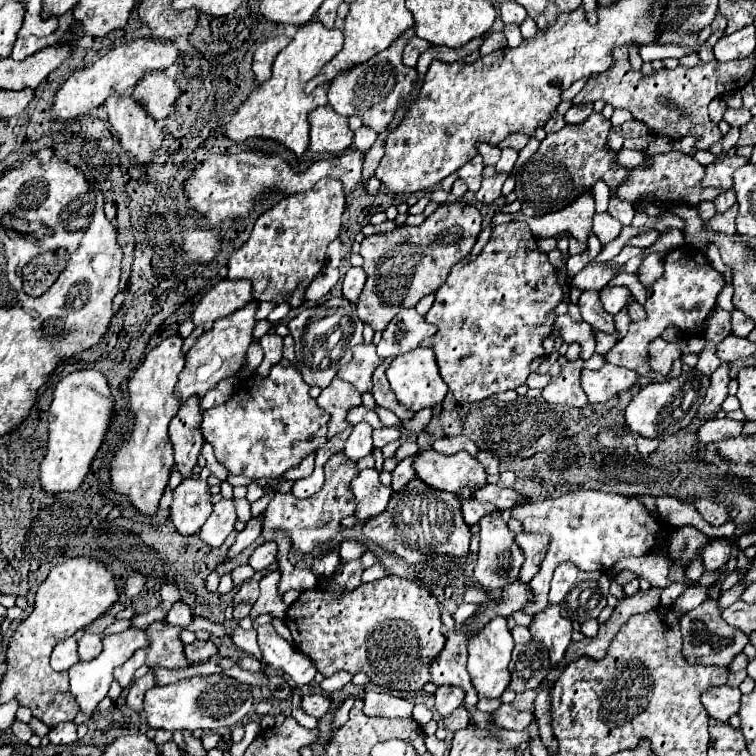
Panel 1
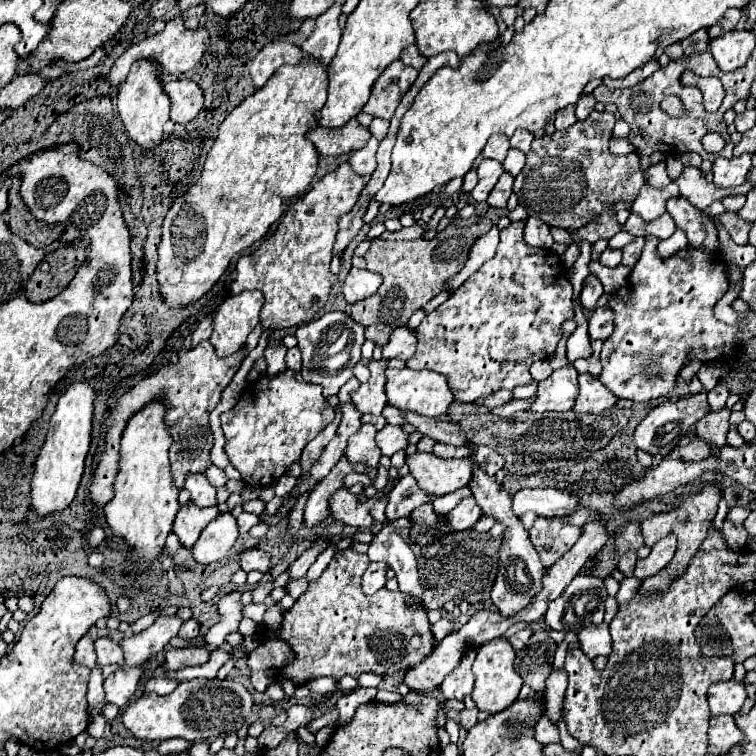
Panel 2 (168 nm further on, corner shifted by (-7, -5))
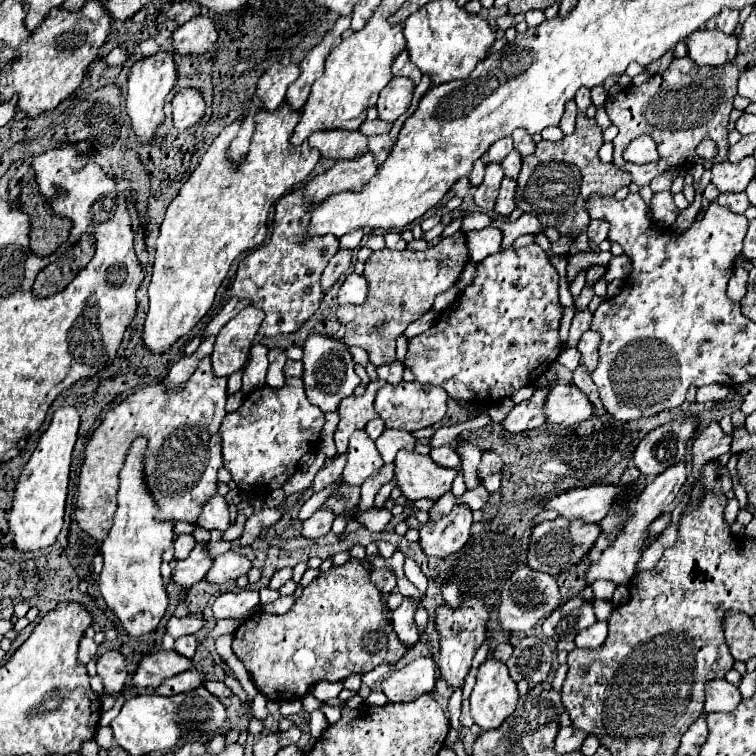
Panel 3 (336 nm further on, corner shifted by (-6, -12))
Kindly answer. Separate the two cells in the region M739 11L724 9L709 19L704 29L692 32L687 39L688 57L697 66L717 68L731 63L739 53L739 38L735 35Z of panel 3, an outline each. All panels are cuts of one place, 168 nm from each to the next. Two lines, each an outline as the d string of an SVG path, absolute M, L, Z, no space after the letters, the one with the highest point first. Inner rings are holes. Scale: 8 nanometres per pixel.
M724 9L720 12L720 15L709 19L709 21L705 23L704 29L709 31L720 30L720 32L731 35L738 25L739 14L738 10Z
M700 29L687 39L688 57L697 66L717 68L731 63L739 53L739 38L735 33L728 35L720 30Z

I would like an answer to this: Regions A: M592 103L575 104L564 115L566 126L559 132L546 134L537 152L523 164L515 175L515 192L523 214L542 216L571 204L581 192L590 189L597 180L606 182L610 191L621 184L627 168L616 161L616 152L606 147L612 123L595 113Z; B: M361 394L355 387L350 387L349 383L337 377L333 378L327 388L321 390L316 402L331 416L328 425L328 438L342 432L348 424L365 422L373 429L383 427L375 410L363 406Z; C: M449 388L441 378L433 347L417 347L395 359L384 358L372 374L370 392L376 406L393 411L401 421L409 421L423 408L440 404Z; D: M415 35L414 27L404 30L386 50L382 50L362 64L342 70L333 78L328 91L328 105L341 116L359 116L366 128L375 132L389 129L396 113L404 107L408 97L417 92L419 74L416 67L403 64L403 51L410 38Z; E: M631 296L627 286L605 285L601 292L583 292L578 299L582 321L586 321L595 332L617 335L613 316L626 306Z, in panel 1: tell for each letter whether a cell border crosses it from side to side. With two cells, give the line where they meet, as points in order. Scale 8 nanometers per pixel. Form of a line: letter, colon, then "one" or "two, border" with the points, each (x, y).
A: two, border (593, 112), (581, 123), (566, 124)
B: two, border (361, 404), (354, 405), (345, 413), (345, 420), (348, 423)
C: two, border (392, 359), (385, 371), (389, 387), (396, 399), (407, 410), (414, 412)
D: one
E: two, border (598, 292), (601, 306), (613, 315)

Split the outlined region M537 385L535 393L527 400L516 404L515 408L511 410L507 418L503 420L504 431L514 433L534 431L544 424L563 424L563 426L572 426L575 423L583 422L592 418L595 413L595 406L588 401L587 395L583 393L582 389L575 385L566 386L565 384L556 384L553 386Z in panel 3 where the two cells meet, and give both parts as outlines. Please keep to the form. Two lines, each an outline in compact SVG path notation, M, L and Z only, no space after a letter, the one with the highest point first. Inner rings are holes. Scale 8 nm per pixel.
M556 384L550 386L550 390L544 403L546 423L572 426L593 417L595 406L582 389L575 385Z
M537 385L535 393L527 400L516 404L511 410L507 418L503 420L504 431L514 433L534 431L540 426L546 424L544 415L544 403L548 398L548 393L551 393L549 385Z

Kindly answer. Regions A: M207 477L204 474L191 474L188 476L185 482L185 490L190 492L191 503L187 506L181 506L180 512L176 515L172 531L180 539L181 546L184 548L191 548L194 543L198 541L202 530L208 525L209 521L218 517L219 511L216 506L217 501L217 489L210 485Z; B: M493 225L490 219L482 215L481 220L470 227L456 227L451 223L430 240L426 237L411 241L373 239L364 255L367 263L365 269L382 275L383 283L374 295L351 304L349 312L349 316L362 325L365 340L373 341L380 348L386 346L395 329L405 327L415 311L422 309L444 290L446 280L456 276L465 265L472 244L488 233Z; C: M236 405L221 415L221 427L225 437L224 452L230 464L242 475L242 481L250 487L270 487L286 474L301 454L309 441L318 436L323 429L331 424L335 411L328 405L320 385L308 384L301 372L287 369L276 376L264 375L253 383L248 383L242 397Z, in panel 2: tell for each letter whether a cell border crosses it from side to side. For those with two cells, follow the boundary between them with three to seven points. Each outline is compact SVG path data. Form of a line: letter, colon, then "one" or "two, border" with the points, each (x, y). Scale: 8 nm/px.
A: two, border (191, 502), (197, 507), (215, 507)
B: one
C: one

